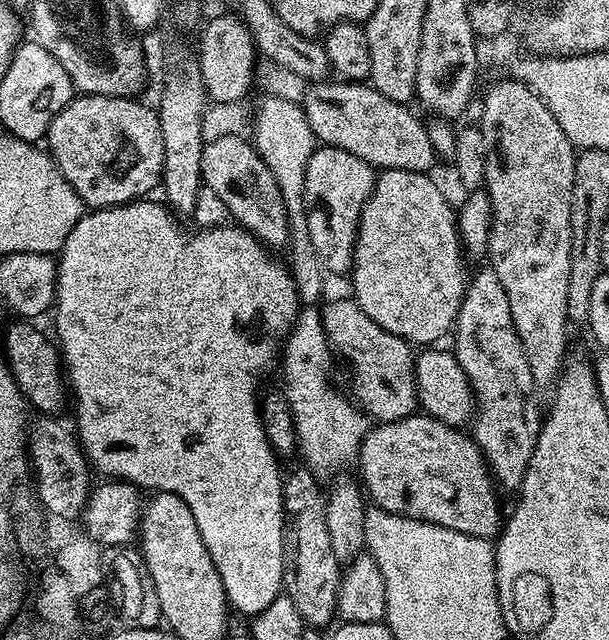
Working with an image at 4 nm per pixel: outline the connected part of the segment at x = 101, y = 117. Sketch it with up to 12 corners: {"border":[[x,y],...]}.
{"border":[[77,94],[46,147],[85,208],[161,186],[159,114]]}

